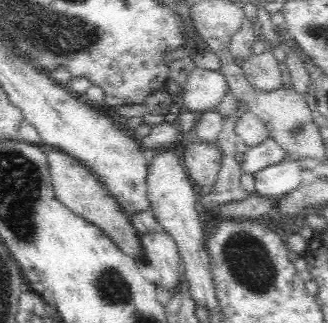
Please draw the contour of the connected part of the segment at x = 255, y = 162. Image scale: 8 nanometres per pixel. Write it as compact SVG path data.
M270 137L244 153L244 160L240 162L240 171L254 174L284 159L284 149Z

